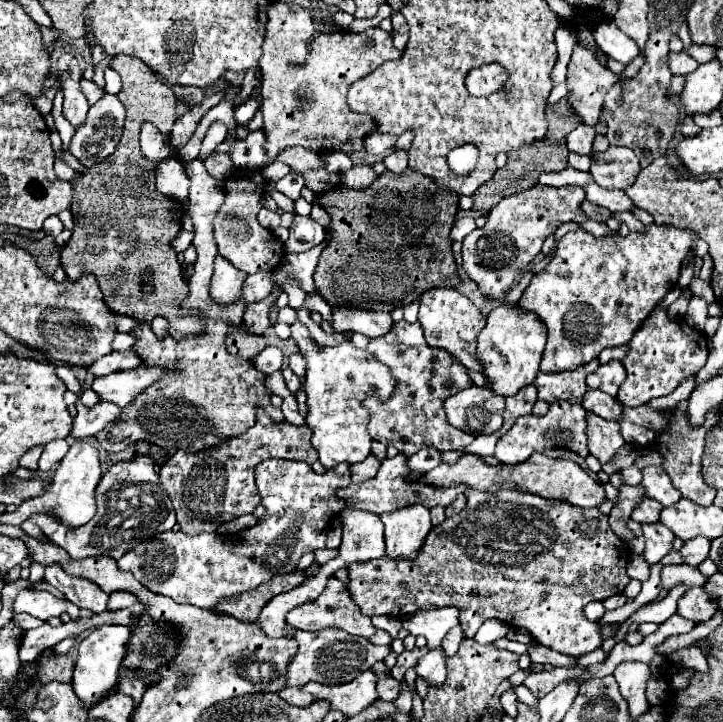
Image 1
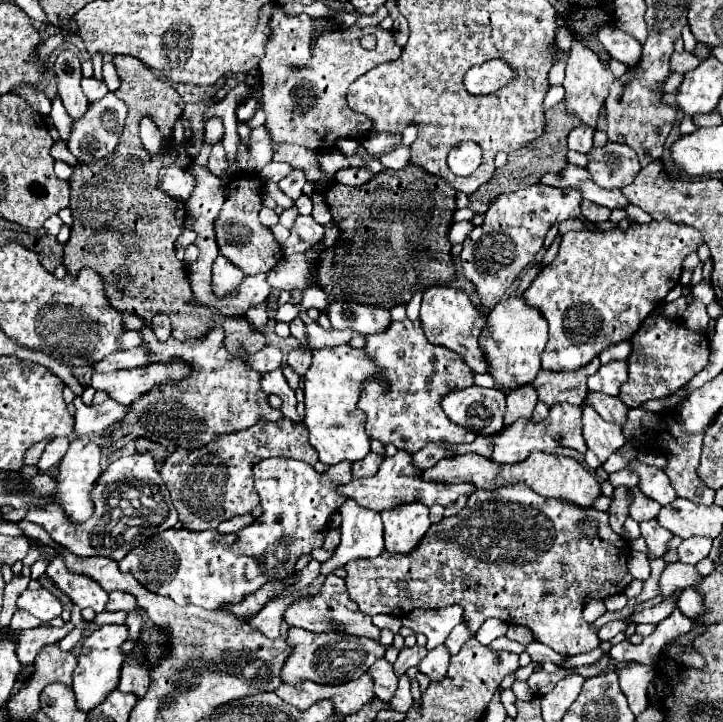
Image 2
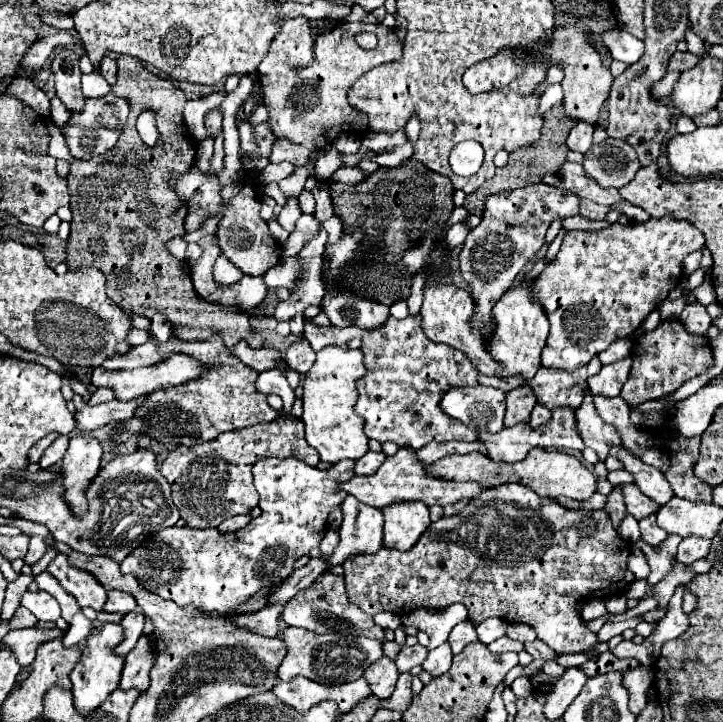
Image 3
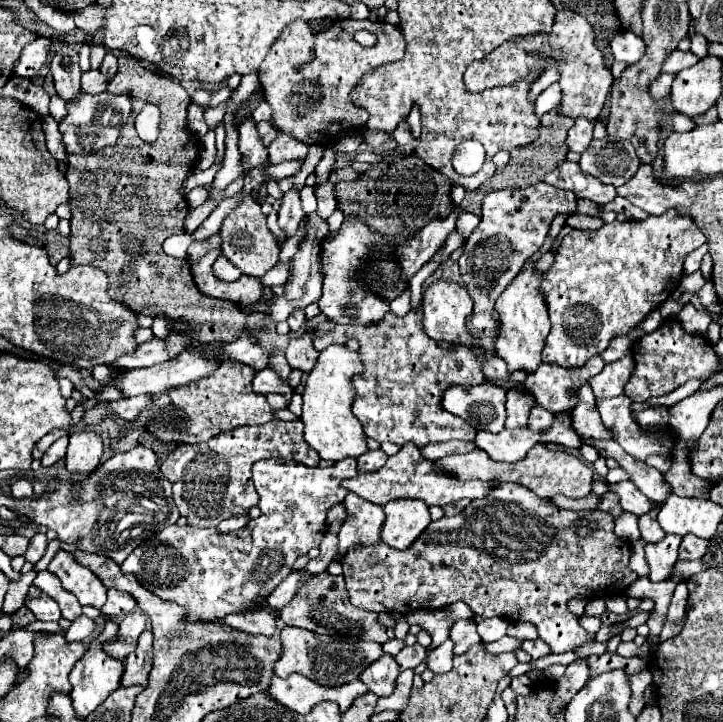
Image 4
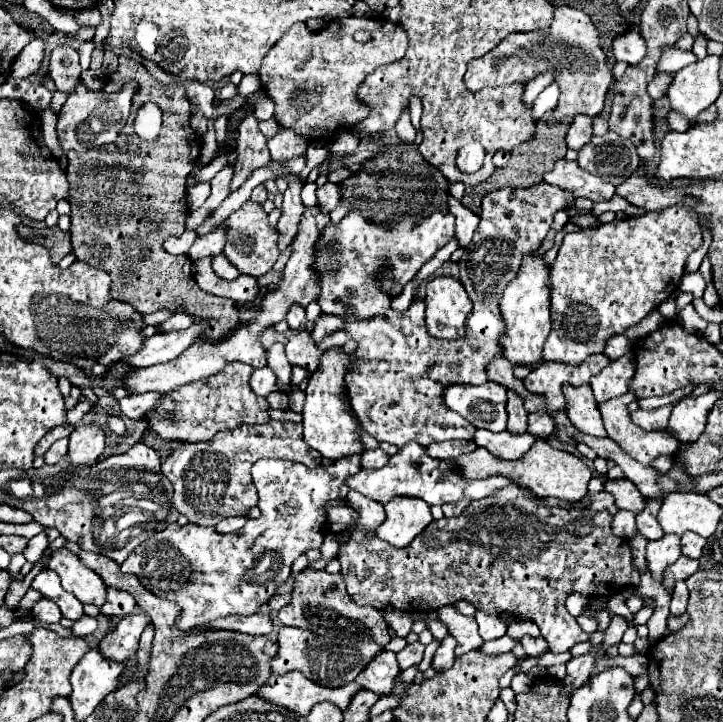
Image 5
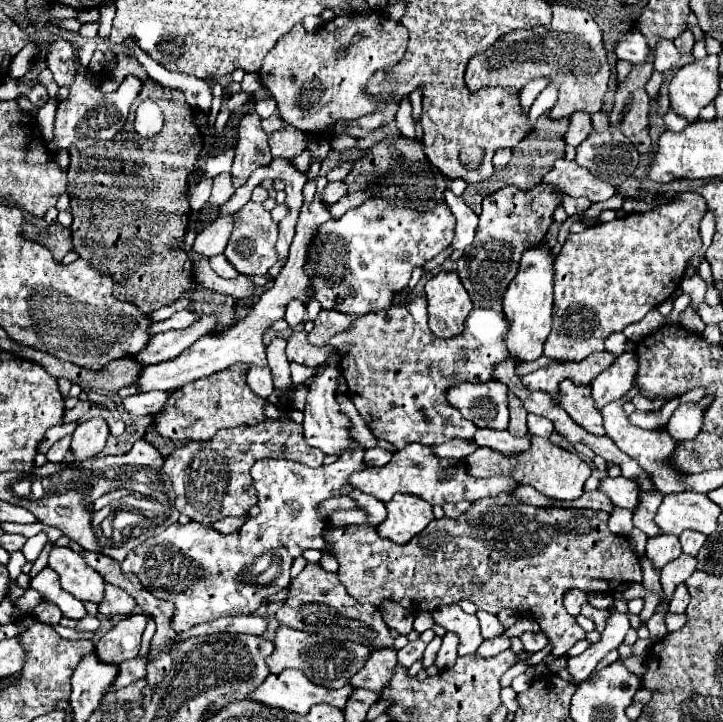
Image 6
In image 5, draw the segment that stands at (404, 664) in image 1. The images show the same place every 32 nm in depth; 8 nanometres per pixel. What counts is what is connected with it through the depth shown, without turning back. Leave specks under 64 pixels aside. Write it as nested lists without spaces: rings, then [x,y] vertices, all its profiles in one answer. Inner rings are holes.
[[[414,642],[414,644],[408,644],[404,650],[400,650],[396,654],[398,658],[398,664],[402,670],[410,668],[410,666],[418,666],[422,662],[422,656],[424,656],[424,646],[420,642]]]

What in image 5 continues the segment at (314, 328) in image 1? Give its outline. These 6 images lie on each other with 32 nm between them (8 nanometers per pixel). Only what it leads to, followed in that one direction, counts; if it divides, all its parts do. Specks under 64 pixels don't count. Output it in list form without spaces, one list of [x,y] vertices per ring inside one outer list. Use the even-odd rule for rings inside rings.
[[[546,182],[534,184],[532,188],[522,188],[522,190],[518,190],[518,188],[504,188],[504,190],[496,190],[496,192],[488,194],[488,196],[484,196],[484,200],[482,200],[482,214],[480,214],[480,224],[478,224],[478,228],[476,228],[476,232],[474,232],[474,236],[472,236],[472,242],[464,248],[464,254],[462,254],[462,258],[458,260],[458,264],[460,264],[460,280],[462,280],[468,296],[470,296],[472,302],[474,302],[474,310],[472,310],[472,314],[468,316],[468,322],[466,322],[466,338],[458,338],[458,340],[450,340],[450,342],[448,342],[448,340],[432,338],[432,336],[426,332],[426,326],[424,326],[424,302],[422,302],[422,300],[416,300],[416,302],[412,302],[412,306],[410,306],[404,314],[398,314],[398,312],[394,312],[394,310],[388,310],[384,316],[372,318],[372,320],[348,322],[344,328],[332,332],[332,336],[328,336],[328,338],[324,338],[320,344],[316,344],[320,350],[326,350],[326,348],[330,348],[330,346],[344,346],[346,340],[356,340],[356,342],[358,342],[358,348],[356,348],[356,368],[346,376],[346,382],[348,382],[348,388],[350,388],[350,394],[352,394],[352,402],[350,402],[350,404],[352,404],[352,410],[354,410],[356,418],[360,420],[362,428],[364,428],[370,436],[374,436],[378,442],[396,444],[398,448],[402,448],[402,446],[404,446],[406,442],[410,442],[410,440],[412,440],[412,442],[418,442],[420,446],[428,446],[428,444],[432,444],[432,442],[454,440],[454,438],[472,440],[476,428],[474,428],[472,424],[468,424],[468,420],[460,418],[460,414],[456,414],[456,412],[452,412],[452,410],[448,410],[448,408],[444,406],[444,390],[446,390],[448,386],[452,386],[452,384],[484,384],[484,382],[488,382],[486,364],[488,364],[490,360],[494,360],[494,358],[502,358],[502,350],[500,350],[500,346],[498,346],[498,340],[500,340],[500,336],[502,336],[502,332],[504,332],[504,320],[500,318],[500,310],[498,310],[500,292],[504,292],[504,288],[510,284],[510,280],[518,274],[518,268],[520,268],[520,264],[522,264],[522,258],[528,256],[528,252],[536,252],[536,250],[540,248],[542,240],[546,238],[546,234],[548,234],[548,230],[550,230],[550,224],[552,224],[554,214],[556,214],[558,210],[566,210],[566,208],[572,206],[572,204],[574,204],[574,196],[572,196],[570,192],[564,192],[564,190],[560,190],[560,188],[556,188],[556,186],[550,186],[550,184],[546,184]]]

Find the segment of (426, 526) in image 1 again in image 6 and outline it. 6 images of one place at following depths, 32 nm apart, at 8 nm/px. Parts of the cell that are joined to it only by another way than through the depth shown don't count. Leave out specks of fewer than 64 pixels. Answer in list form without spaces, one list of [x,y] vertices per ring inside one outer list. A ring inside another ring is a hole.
[[[396,494],[386,502],[386,510],[388,516],[376,532],[380,538],[388,538],[394,544],[408,544],[434,520],[432,506],[412,494]]]

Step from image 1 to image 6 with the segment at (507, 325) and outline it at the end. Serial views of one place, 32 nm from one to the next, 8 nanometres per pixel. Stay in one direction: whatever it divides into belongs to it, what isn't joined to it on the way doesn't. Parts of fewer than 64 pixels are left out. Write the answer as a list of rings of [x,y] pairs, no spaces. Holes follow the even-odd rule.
[[[542,244],[528,248],[522,256],[516,278],[508,284],[502,298],[502,312],[508,320],[506,348],[510,360],[532,362],[542,356],[542,344],[550,334],[552,326],[552,268],[554,260],[550,258],[550,250]]]

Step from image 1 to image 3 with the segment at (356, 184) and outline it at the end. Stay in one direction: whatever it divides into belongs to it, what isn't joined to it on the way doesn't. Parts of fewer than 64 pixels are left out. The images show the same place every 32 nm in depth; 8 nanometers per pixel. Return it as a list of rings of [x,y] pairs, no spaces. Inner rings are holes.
[[[340,168],[334,172],[336,176],[336,182],[344,182],[344,184],[360,184],[366,180],[366,172],[362,172],[360,168]]]

